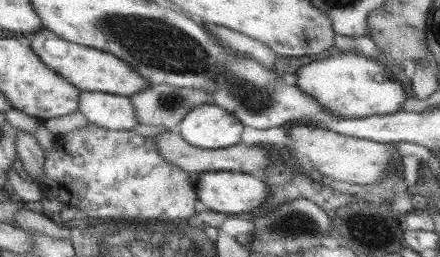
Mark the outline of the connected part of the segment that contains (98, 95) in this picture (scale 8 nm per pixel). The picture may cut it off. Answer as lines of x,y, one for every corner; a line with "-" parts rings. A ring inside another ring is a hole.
85,92
80,97
80,110
91,123
111,131
129,131
139,125
135,104
129,96
109,92

